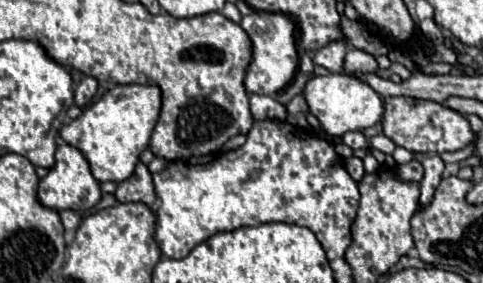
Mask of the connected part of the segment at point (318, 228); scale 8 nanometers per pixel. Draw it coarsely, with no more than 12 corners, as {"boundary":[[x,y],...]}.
{"boundary":[[256,121],[152,179],[154,241],[308,227],[342,259],[360,203],[326,139]]}

